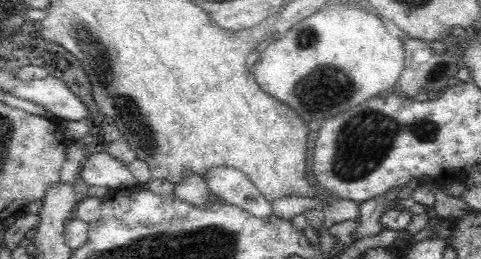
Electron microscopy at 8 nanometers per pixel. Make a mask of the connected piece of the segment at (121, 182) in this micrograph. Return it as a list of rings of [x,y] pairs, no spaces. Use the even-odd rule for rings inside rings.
[[[98,152],[82,163],[80,177],[91,186],[103,186],[109,190],[132,188],[137,184],[127,163],[117,160],[108,152]]]

